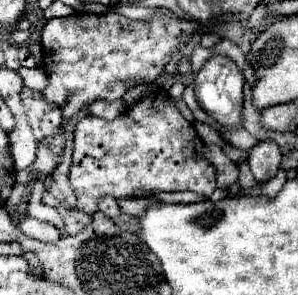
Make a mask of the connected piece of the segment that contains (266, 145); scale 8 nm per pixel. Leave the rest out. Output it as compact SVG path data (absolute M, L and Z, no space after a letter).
M261 140L249 150L247 164L251 166L251 172L255 180L267 182L271 180L281 164L281 148L273 140Z

